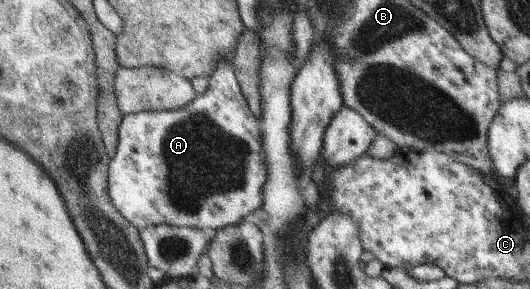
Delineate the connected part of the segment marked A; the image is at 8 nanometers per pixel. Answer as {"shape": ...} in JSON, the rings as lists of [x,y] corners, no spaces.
{"shape":[[[221,58],[219,64],[217,64],[217,70],[211,74],[210,78],[213,80],[211,88],[205,94],[198,94],[193,104],[189,104],[181,110],[174,110],[173,112],[147,111],[131,113],[124,117],[120,130],[119,150],[117,156],[112,158],[111,168],[109,168],[111,174],[107,179],[109,180],[109,186],[111,186],[113,202],[117,206],[116,210],[123,212],[123,216],[127,216],[133,224],[139,225],[141,230],[161,225],[219,230],[231,225],[238,225],[239,222],[243,222],[249,214],[253,214],[263,204],[263,186],[267,182],[267,164],[265,164],[265,156],[263,156],[263,148],[261,148],[261,144],[263,144],[261,134],[263,132],[261,132],[259,119],[255,118],[255,112],[251,110],[249,100],[245,98],[245,94],[241,90],[241,84],[239,84],[239,78],[235,74],[233,64],[225,62],[225,58]]]}

